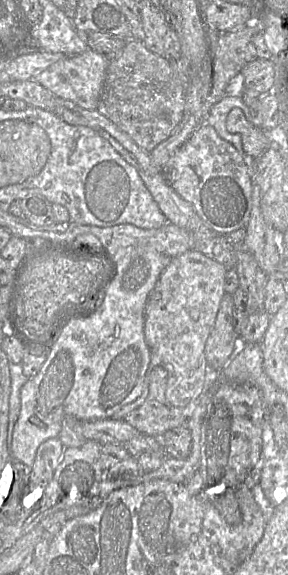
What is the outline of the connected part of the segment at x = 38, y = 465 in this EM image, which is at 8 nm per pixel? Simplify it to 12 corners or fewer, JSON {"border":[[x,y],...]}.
{"border":[[58,437],[37,449],[30,482],[46,485],[63,456]]}

